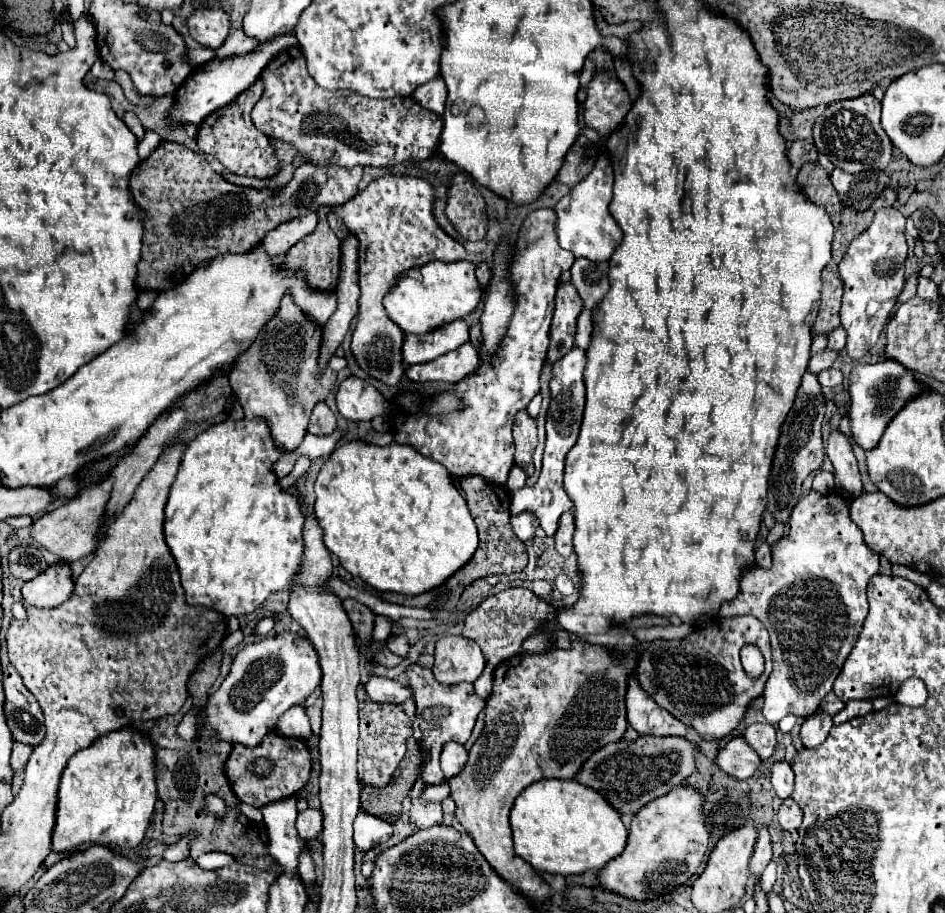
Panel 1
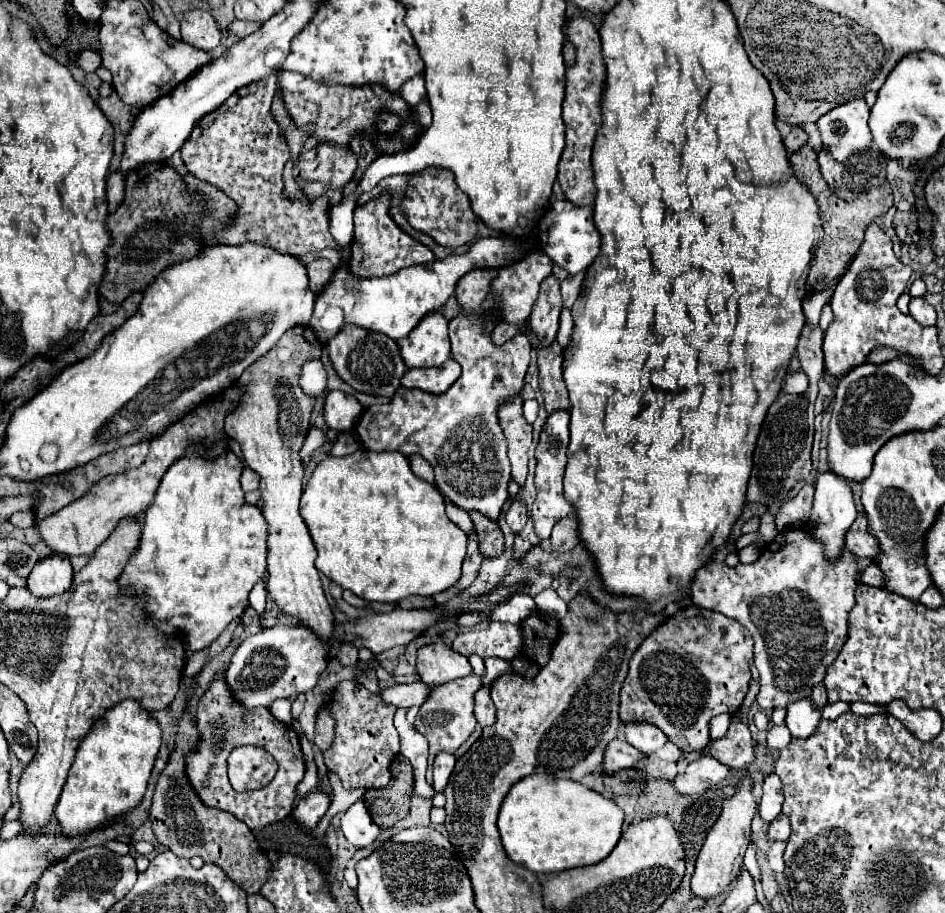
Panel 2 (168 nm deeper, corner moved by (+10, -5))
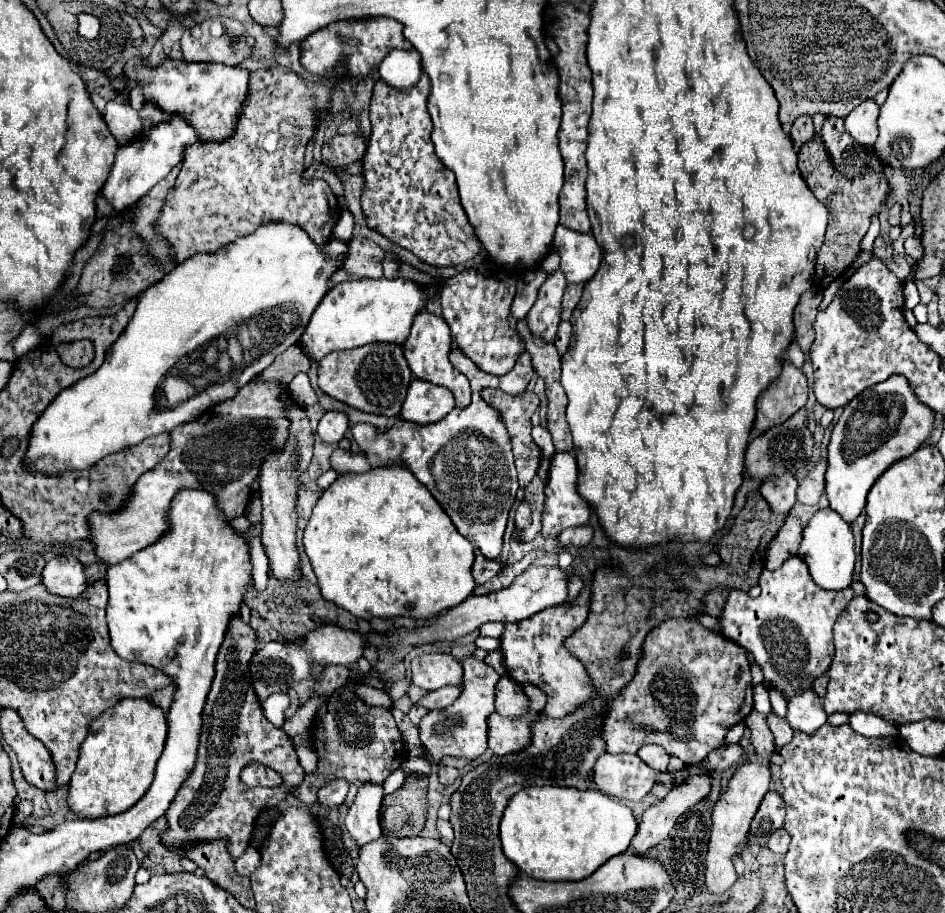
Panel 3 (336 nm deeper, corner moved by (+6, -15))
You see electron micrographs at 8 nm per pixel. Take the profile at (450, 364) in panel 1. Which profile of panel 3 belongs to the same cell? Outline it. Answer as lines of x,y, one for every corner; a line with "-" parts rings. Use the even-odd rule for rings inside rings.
415,378
409,384
407,398
401,408
401,418
415,422
419,426
427,426
445,418
453,408
455,400
447,388

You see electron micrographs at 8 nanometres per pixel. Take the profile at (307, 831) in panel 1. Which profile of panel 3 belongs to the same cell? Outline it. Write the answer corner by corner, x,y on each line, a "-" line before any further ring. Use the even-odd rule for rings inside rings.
333,780
329,784
325,784
319,790
319,804
323,808
331,808
331,806
341,806
345,802
345,796
349,792
349,784
347,780

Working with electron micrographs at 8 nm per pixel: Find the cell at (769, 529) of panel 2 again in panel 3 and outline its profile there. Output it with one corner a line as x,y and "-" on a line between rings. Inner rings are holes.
779,476
779,480
763,480
761,494
769,502
771,510
777,514
789,514
797,490
797,478
795,476

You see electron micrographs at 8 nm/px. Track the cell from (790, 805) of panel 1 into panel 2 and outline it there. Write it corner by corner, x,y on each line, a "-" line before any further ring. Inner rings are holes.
779,814
771,824
769,824
769,830
767,830
769,838
771,840
787,840
789,834
791,834
791,824
789,824
789,818
785,814

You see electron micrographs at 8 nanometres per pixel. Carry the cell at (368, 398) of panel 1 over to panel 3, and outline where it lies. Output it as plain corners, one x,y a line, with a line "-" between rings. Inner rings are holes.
325,412
319,420
317,434
323,442
339,442
347,432
347,416
343,412

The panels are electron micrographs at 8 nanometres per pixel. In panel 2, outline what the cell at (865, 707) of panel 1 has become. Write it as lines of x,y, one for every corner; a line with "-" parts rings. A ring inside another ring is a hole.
835,702
835,704
827,704
821,712
823,712
823,718
827,720
833,720
833,718
839,718
843,712
849,712
849,704
847,702

